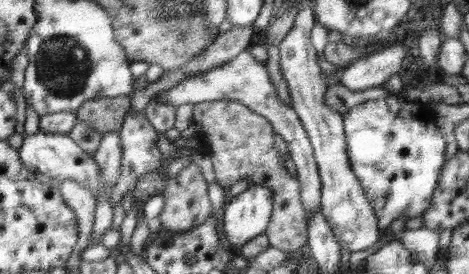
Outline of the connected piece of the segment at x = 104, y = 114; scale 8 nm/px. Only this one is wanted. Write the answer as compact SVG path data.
M131 96L100 98L84 102L75 112L77 119L93 127L98 133L120 132L131 110Z

